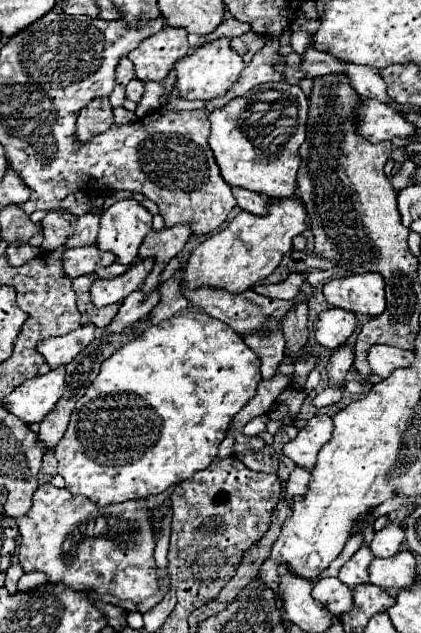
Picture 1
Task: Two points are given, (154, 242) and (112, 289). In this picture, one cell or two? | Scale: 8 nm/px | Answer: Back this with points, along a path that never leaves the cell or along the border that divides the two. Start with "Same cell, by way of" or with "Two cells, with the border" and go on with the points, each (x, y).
Two cells, with the border (136, 261), (142, 262), (142, 260), (147, 260), (148, 258), (154, 259), (154, 267), (146, 278), (141, 290)

